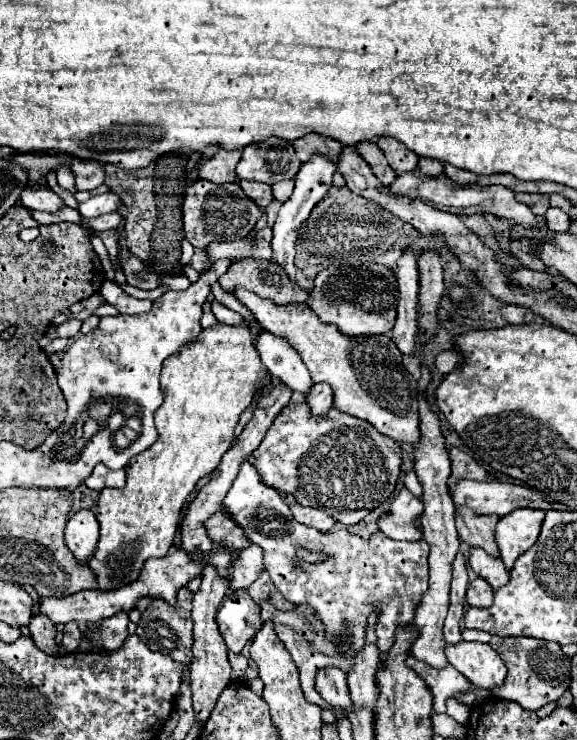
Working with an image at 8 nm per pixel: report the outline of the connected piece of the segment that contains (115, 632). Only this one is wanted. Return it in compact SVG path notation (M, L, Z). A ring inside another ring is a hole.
M117 612L117 616L101 620L99 628L95 630L85 630L85 638L89 640L91 648L103 648L103 650L117 650L121 648L123 640L127 638L127 622L129 614L127 612Z

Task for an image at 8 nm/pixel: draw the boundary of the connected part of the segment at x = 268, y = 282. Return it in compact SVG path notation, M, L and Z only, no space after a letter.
M241 258L219 278L219 284L225 292L245 288L257 296L273 300L275 304L289 304L291 300L301 302L301 288L293 286L283 268L273 260Z

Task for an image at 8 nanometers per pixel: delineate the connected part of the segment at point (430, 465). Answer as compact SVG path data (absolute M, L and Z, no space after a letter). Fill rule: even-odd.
M419 400L419 414L421 414L421 440L415 446L415 472L419 482L423 484L423 504L425 512L421 518L423 524L423 540L431 546L429 552L429 590L425 592L417 612L415 620L411 622L417 638L411 644L409 654L417 660L431 664L435 668L445 668L449 662L445 658L445 638L443 638L443 620L447 616L449 606L449 584L451 584L451 562L459 550L459 536L455 530L455 504L449 496L449 476L451 476L451 464L449 454L445 448L445 440L439 430L439 418L429 410L425 400Z

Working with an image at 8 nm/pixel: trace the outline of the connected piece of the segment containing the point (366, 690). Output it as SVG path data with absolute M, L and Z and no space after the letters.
M375 614L369 616L369 628L367 628L367 646L357 652L355 666L347 674L349 676L349 690L353 704L361 704L365 708L375 710L379 688L375 674L379 670L379 650L375 646Z

